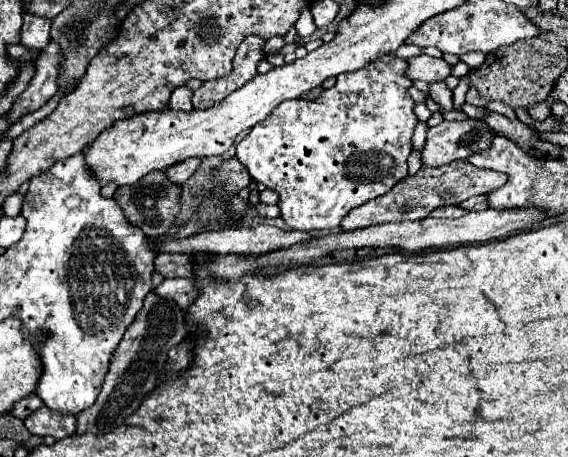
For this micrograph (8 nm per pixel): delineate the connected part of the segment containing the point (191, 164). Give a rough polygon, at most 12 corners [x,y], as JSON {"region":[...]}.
{"region":[[201,159],[185,161],[169,167],[169,181],[185,183],[195,173]]}

